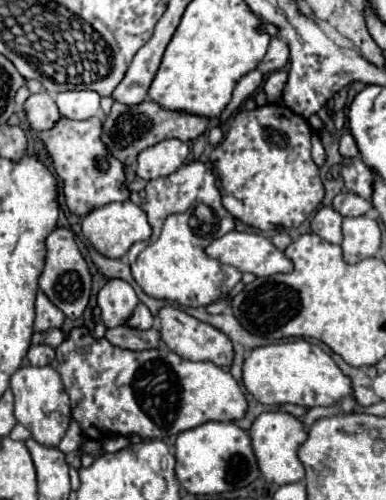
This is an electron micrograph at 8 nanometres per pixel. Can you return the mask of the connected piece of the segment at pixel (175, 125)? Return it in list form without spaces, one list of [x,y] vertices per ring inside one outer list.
[[[145,99],[137,105],[121,105],[121,103],[113,103],[109,115],[103,117],[103,133],[101,133],[101,141],[105,143],[105,147],[109,149],[109,153],[113,157],[117,157],[125,167],[137,161],[137,155],[151,147],[157,145],[163,139],[181,139],[181,141],[191,141],[195,137],[199,137],[203,131],[207,129],[207,119],[197,117],[197,115],[187,115],[187,113],[179,113],[179,111],[167,111],[163,107],[159,107],[155,101]]]

